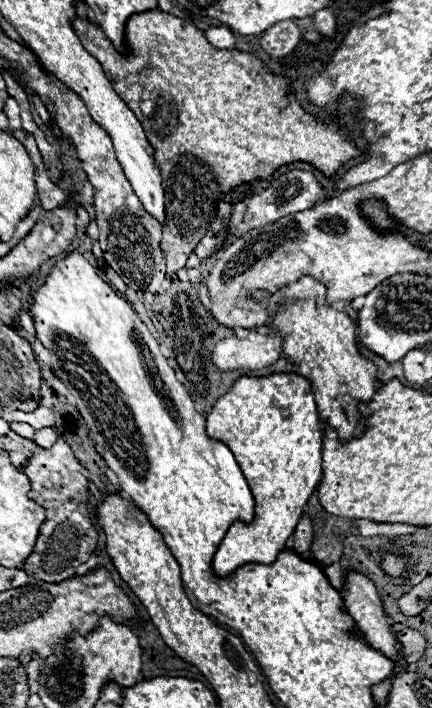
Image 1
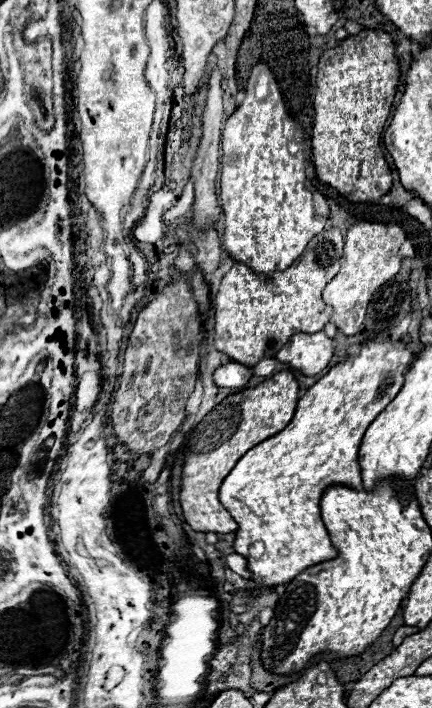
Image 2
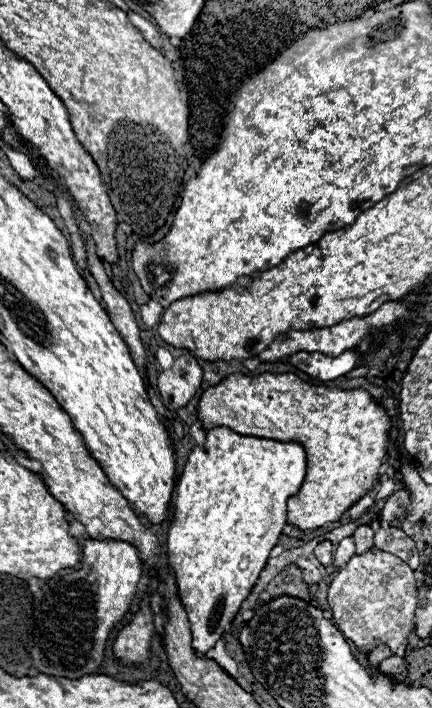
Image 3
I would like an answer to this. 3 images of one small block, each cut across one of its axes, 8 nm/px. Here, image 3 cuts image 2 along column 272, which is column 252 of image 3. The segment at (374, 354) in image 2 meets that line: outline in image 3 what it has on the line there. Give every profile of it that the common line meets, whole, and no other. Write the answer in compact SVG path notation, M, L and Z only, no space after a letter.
M226 426L212 428L206 434L206 442L190 452L176 486L174 520L168 528L166 554L176 574L182 604L188 612L192 644L200 654L214 648L264 570L270 550L278 544L282 528L288 524L286 502L302 488L306 468L306 450L302 444L242 436Z

